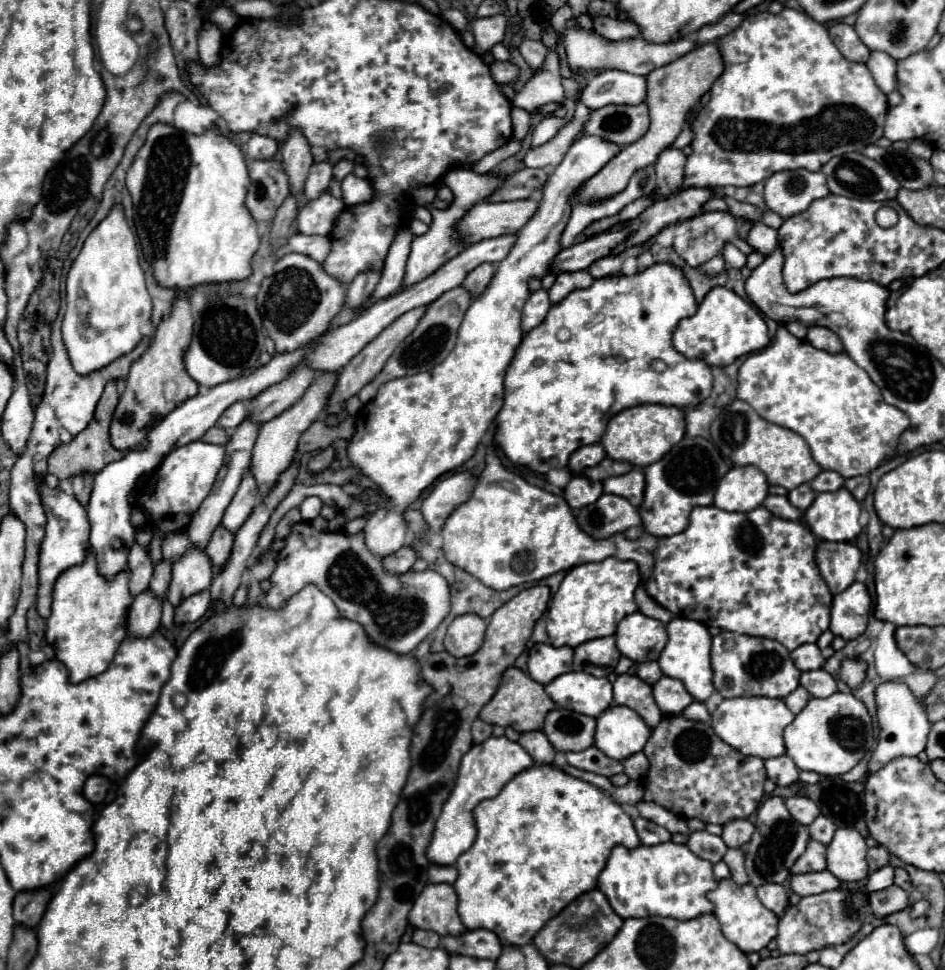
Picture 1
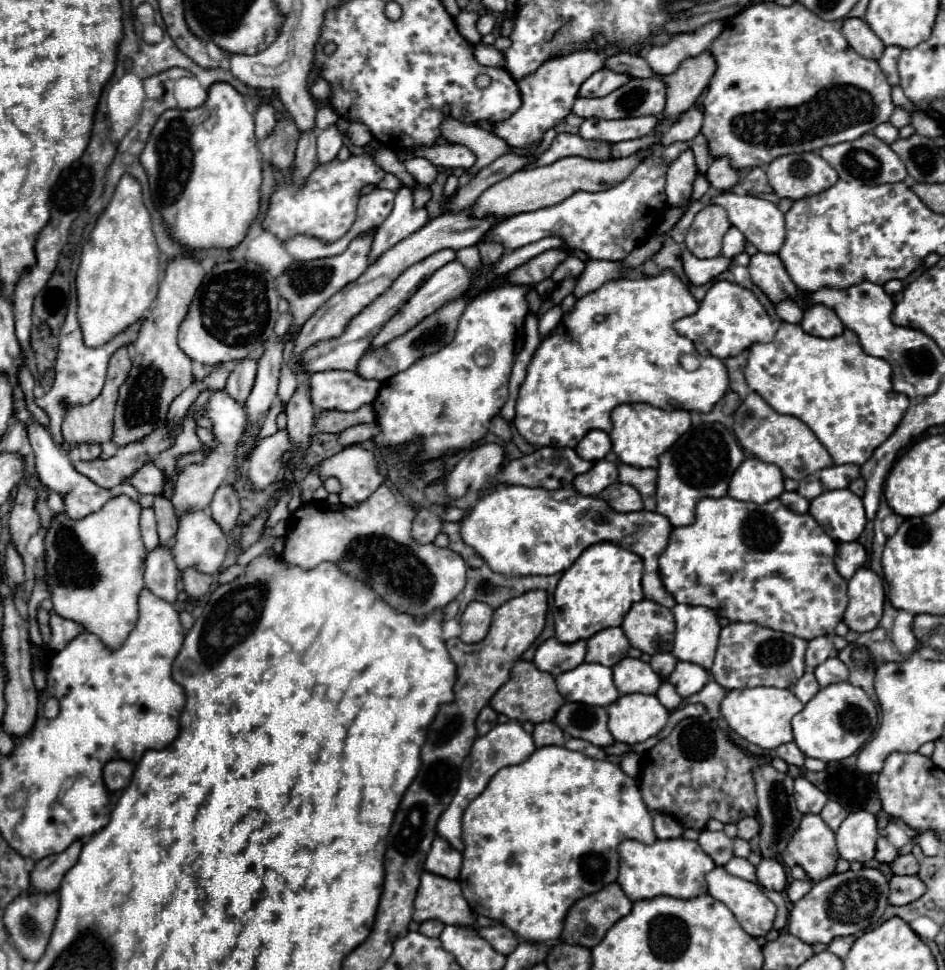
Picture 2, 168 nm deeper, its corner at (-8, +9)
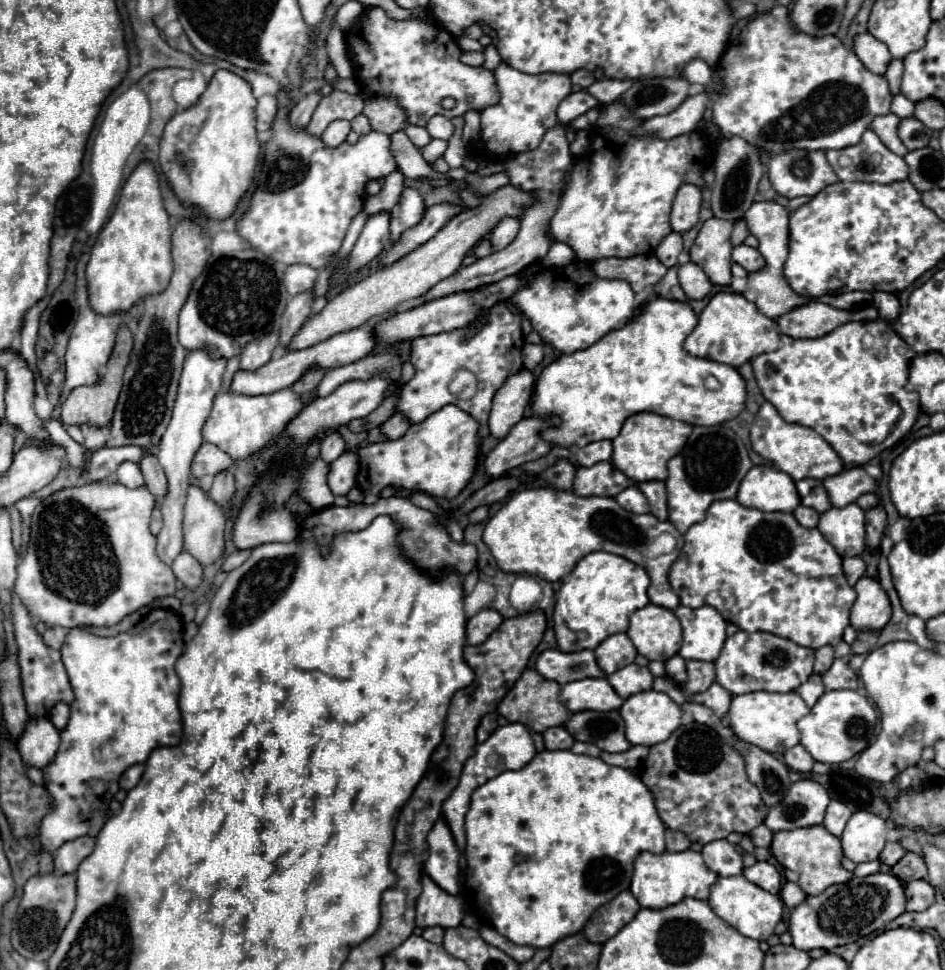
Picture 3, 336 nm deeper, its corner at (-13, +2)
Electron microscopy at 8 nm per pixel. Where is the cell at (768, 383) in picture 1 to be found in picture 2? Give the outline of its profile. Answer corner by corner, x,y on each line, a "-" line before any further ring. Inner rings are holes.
781,323
771,343
755,343
749,349
745,379
747,385
759,393
777,413
793,415
807,423
829,451
835,465
851,463
861,467
867,463
873,451
897,429
899,421
909,409
909,399
903,393
895,393
891,387
891,365
885,359
863,353
855,333
849,329
845,329
845,333
839,337
821,339
807,335
799,325

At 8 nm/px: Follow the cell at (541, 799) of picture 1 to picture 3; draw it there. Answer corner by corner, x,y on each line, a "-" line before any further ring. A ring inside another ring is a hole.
544,750
540,754
534,756
534,760
530,764
526,764
522,770
506,770
494,778
490,778
488,782
484,782
482,786
478,786
470,798
470,810
466,814
466,850
464,856
468,860
468,874
466,874
466,886
472,892
472,902
476,906
476,910
480,910
482,918
494,926
502,936
506,936
508,940
514,940
514,944
530,944
532,948
548,948
554,942
580,932
586,924
586,920
590,918
590,914
610,902
614,896
618,896
620,892
630,888
630,880
632,880
632,870
634,870
634,860
640,854
640,850
644,852
652,852
652,854
662,854
664,852
664,832
666,826
662,824
656,806
654,806
654,796
652,792
646,788
646,784
642,784
642,780
634,774
630,774
628,770
620,768
620,766
610,766
606,764
602,758
594,758
594,756
586,756
586,754
574,754
570,750

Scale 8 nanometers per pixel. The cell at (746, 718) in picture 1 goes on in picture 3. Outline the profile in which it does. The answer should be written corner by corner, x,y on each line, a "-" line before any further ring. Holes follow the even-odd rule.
750,692
750,694
740,694
732,698
728,718
730,718
734,734
740,740
754,744
760,750
766,750
770,754
778,754
778,752
790,750
792,746
800,742
800,732
796,728
796,722
804,718
808,712
810,708
796,692
786,692
786,694

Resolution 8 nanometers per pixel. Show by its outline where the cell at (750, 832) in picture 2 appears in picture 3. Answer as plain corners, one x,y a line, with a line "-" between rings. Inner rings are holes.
760,824
758,828
754,828
754,832
750,832
752,836
752,842
756,846
764,846
764,848
770,848
772,844
772,838
774,838
774,832
770,828
766,828
766,824

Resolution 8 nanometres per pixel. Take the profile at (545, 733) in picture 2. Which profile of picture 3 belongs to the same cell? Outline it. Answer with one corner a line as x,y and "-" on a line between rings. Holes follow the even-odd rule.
564,726
548,728
542,736
544,736
546,750
568,750
574,744
574,738
568,734
568,730

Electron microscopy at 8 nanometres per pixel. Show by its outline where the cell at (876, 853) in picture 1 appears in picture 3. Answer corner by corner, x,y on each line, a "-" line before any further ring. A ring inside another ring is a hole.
886,842
884,850
880,854
880,862
886,866
894,866
904,854
906,854
906,850
900,846
900,842

